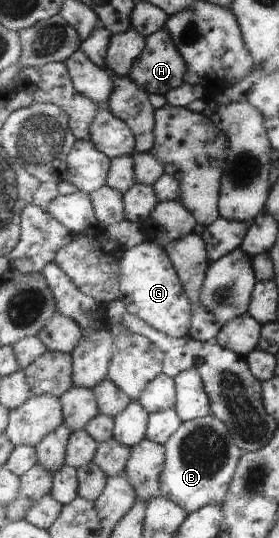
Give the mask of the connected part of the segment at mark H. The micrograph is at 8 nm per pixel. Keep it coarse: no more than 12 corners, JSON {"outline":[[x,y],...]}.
{"outline":[[168,28],[147,38],[131,77],[150,94],[186,83],[189,66]]}

